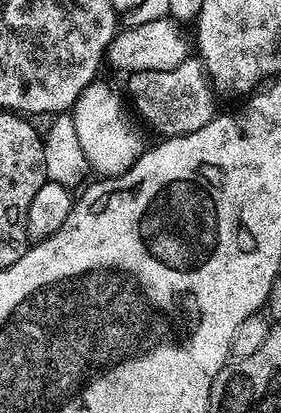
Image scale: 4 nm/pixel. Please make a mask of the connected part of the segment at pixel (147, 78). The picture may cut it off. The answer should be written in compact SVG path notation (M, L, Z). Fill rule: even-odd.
M200 59L179 63L171 71L139 71L128 74L131 109L138 118L142 117L162 138L182 137L191 131L199 131L218 112L213 98L215 85L211 74Z

